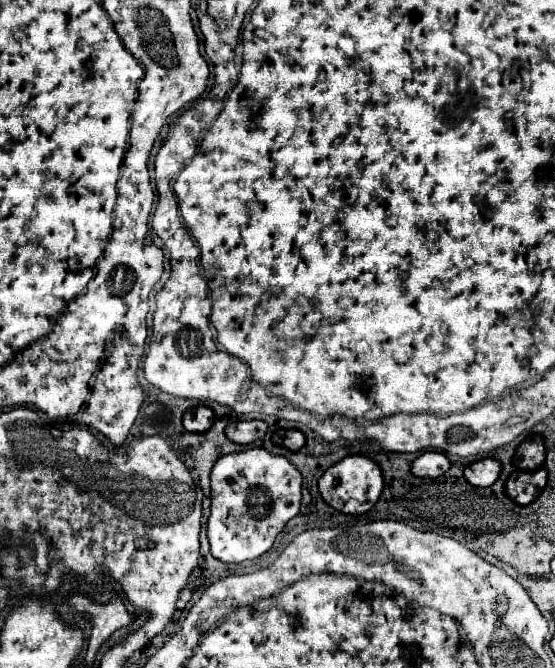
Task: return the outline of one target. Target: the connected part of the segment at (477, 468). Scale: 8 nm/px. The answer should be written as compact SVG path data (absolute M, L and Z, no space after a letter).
M485 458L485 460L473 462L465 468L465 480L473 486L485 488L485 486L491 486L497 480L499 472L501 472L499 462L493 460L493 458Z

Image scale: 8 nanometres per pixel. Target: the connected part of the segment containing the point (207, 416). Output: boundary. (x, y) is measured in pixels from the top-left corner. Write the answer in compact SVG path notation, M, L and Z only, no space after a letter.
M195 406L185 412L183 426L187 432L207 432L215 420L215 414L207 406Z

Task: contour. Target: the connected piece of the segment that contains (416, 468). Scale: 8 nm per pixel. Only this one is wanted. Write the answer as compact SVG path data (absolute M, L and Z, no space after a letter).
M423 452L411 466L411 472L421 478L437 478L449 470L451 462L441 452Z

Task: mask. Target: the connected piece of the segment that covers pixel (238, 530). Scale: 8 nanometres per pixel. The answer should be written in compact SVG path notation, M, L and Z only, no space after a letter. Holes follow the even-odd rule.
M251 448L245 452L221 456L211 470L211 516L207 522L207 538L211 544L211 554L221 562L245 562L259 558L273 546L275 536L283 530L287 520L291 520L299 512L299 502L301 502L301 474L285 456L271 454L265 448ZM257 492L259 502L261 494L265 494L265 504L261 504L267 508L265 514L255 514L257 512L255 508L259 506L255 504Z

